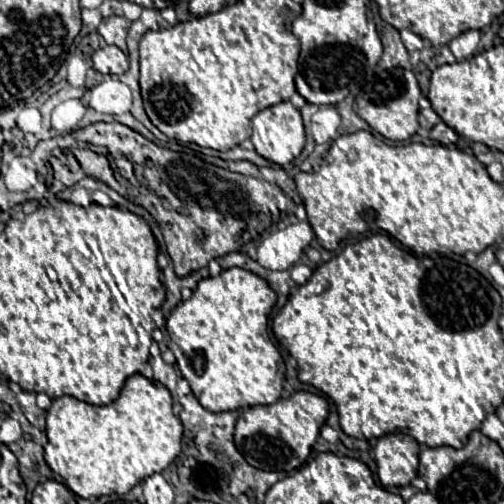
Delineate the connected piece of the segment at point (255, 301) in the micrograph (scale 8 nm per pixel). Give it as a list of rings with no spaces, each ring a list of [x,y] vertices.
[[[232,267],[222,271],[218,277],[202,279],[192,297],[188,301],[182,301],[170,313],[166,329],[168,335],[172,335],[172,345],[182,351],[182,357],[176,357],[176,367],[190,383],[192,393],[196,395],[200,405],[204,405],[204,409],[212,413],[238,411],[252,405],[272,405],[282,397],[286,367],[280,351],[268,335],[268,317],[274,303],[276,293],[262,277],[240,267]]]

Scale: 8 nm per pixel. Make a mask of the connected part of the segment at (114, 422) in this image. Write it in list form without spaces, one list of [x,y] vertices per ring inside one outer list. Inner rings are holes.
[[[136,373],[126,379],[120,397],[104,407],[88,405],[74,397],[60,397],[52,401],[52,407],[46,411],[46,453],[44,459],[48,467],[64,479],[64,485],[82,499],[102,497],[112,493],[128,493],[134,485],[146,477],[164,471],[178,455],[183,443],[183,425],[172,413],[172,395],[170,391],[156,381],[146,379]]]

